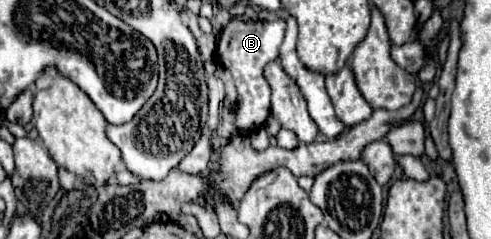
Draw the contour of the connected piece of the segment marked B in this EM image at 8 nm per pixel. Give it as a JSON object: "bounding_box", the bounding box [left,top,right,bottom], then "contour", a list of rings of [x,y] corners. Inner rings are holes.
{"bounding_box":[217,19,285,135],"contour":[[[231,19],[227,27],[221,31],[219,41],[217,41],[217,59],[219,63],[231,71],[237,93],[239,93],[239,107],[235,111],[235,127],[241,135],[251,135],[255,129],[259,129],[269,113],[269,97],[271,89],[269,83],[263,77],[263,67],[279,57],[279,45],[285,35],[285,21],[273,21],[273,23],[263,23],[263,21],[253,21],[245,23],[241,19]]]}

